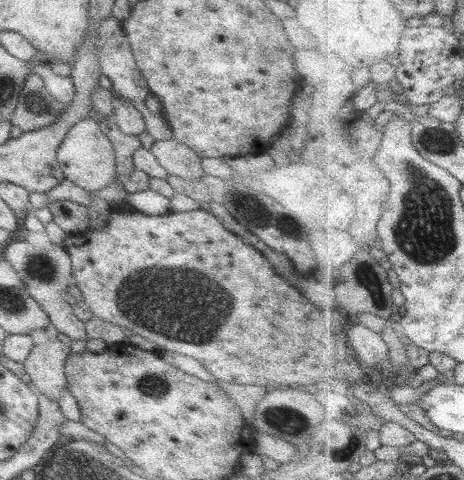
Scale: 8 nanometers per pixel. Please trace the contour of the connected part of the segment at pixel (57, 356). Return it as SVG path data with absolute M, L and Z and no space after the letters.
M36 338L36 343L23 360L23 368L30 378L30 386L36 393L43 393L57 401L65 387L63 362L70 356L71 346L59 340Z

